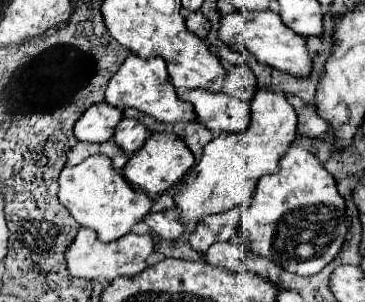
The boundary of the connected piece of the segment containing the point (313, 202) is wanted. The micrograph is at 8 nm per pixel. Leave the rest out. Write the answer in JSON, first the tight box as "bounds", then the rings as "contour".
{"bounds":[241,147,345,275],"contour":[[[291,147],[279,161],[279,173],[259,179],[257,191],[251,197],[249,209],[243,213],[241,225],[255,255],[265,257],[285,271],[297,275],[315,275],[341,251],[345,241],[345,201],[337,191],[337,181],[325,171],[321,161],[303,147]]]}

